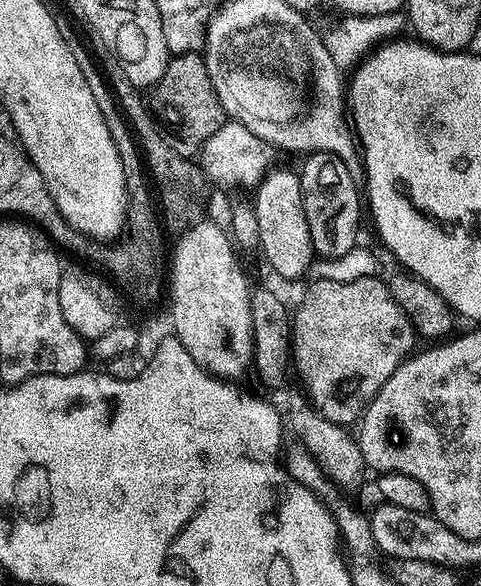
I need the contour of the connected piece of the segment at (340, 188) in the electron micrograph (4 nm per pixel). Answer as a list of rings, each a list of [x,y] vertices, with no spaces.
[[[331,152],[311,153],[300,168],[304,211],[310,224],[312,247],[325,259],[338,258],[357,245],[356,230],[360,222],[360,192],[346,164]]]

